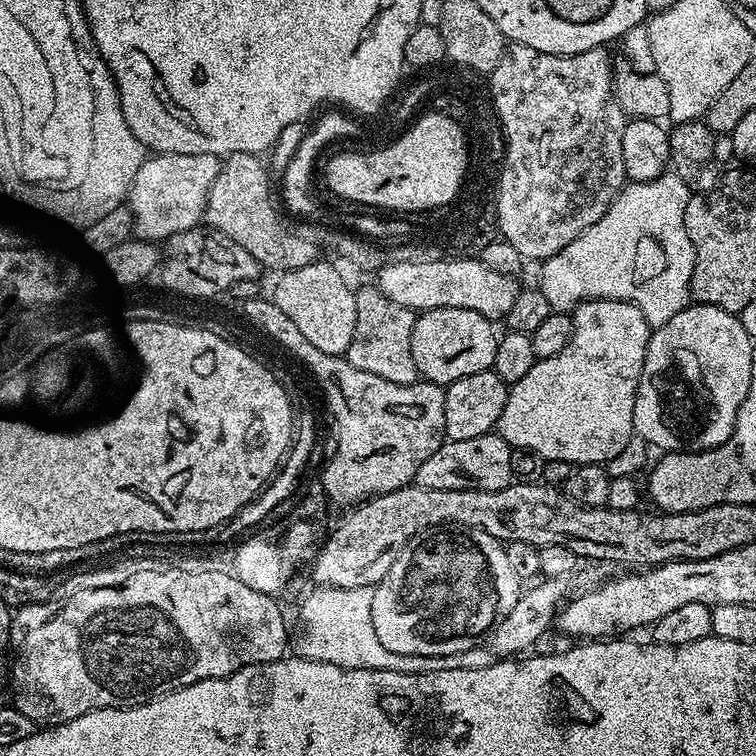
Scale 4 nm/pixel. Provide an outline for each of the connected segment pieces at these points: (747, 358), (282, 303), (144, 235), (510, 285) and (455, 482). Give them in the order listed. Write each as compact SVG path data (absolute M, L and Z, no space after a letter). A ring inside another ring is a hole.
M689 303L670 322L655 329L648 337L648 349L634 402L635 435L661 453L705 452L722 446L734 434L738 410L750 390L754 342L742 330L739 315L709 304Z
M321 260L283 273L272 299L312 346L331 356L341 356L347 353L353 340L357 302L353 287L348 286L341 272L330 263Z
M161 152L159 154L152 154L145 159L143 166L138 170L138 174L134 178L132 183L132 189L128 192L126 197L127 203L132 209L132 219L134 223L134 232L141 240L151 240L153 242L167 241L168 237L178 234L179 232L185 232L191 228L197 227L205 219L208 211L208 195L210 194L210 188L214 186L214 180L218 178L222 167L221 157L214 154L166 154Z
M431 259L396 260L388 264L380 272L378 287L386 298L398 302L398 306L406 306L413 310L429 308L465 308L482 314L486 319L499 322L508 315L510 306L514 306L514 298L518 291L517 281L506 274L497 274L490 270L479 259L468 264L437 264Z
M495 431L478 438L445 439L444 445L434 450L434 454L430 454L422 466L418 466L415 483L430 490L502 490L513 483L510 470L512 450L512 445Z

